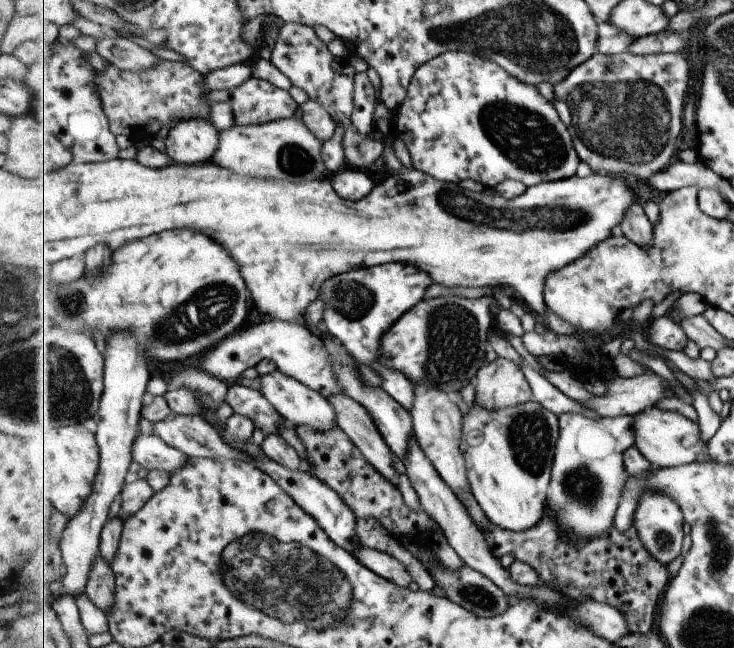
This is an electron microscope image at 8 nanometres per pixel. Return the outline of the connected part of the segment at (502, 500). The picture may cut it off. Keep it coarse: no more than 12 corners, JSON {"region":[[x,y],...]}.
{"region":[[543,404],[463,416],[469,486],[497,526],[537,526],[560,416]]}

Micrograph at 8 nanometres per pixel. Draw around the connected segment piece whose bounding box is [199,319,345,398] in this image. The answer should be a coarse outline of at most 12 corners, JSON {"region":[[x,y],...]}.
{"region":[[272,319],[199,357],[240,378],[263,358],[325,398],[345,395],[321,334]]}

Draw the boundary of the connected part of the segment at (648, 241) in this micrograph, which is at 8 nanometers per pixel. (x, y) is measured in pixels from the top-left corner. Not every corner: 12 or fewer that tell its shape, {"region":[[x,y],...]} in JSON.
{"region":[[637,202],[618,231],[641,248],[653,244],[653,224]]}

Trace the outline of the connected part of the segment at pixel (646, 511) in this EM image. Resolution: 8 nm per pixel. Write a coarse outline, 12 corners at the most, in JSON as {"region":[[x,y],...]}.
{"region":[[663,492],[641,496],[633,526],[655,560],[681,556],[684,510]]}

